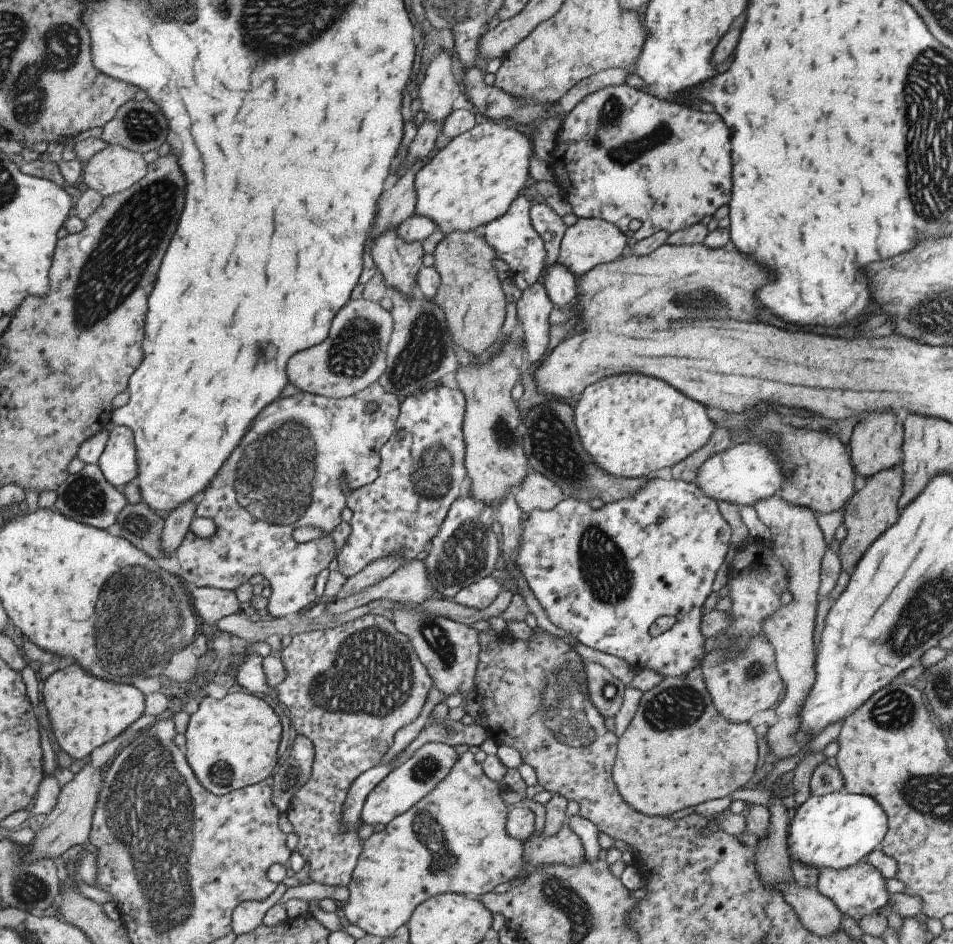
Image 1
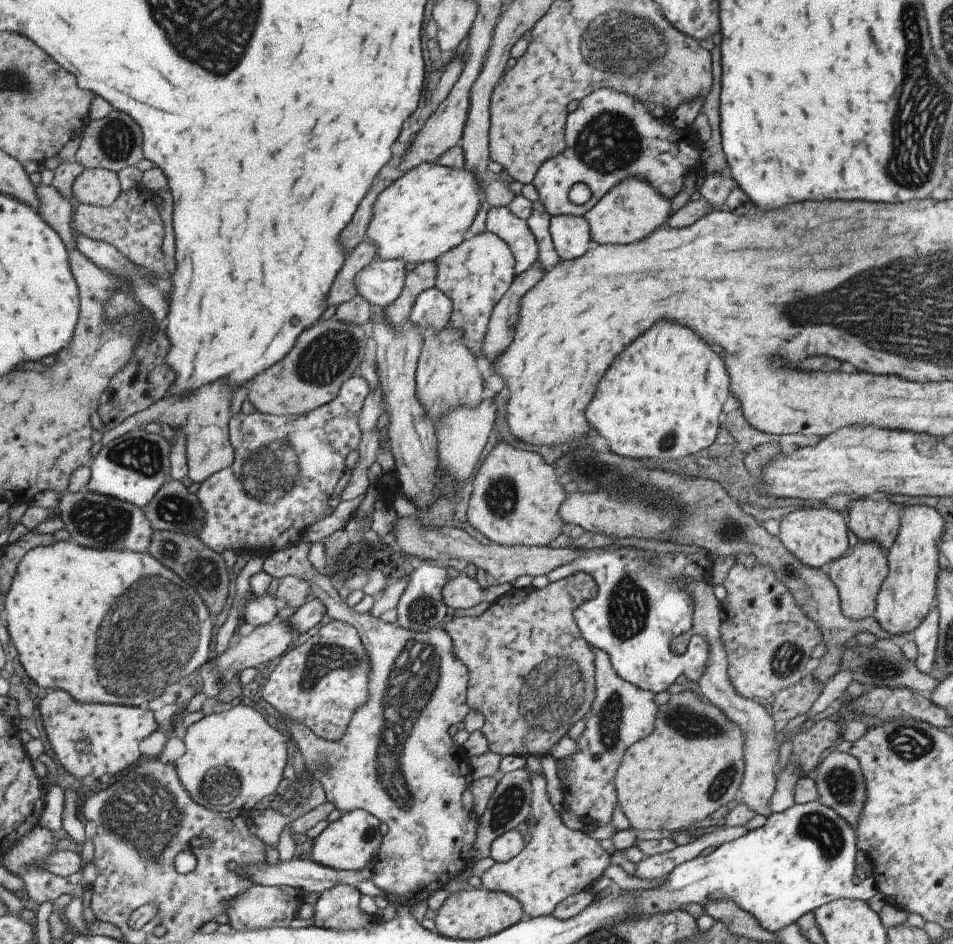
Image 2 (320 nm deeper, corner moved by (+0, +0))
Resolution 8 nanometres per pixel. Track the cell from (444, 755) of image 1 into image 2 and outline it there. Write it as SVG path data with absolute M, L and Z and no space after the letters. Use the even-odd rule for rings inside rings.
M355 809L329 823L314 839L310 840L308 854L313 862L324 867L339 871L362 869L374 860L381 839L378 818L363 809Z

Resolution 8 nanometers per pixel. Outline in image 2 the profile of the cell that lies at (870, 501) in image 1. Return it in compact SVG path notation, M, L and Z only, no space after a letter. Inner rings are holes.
M859 542L853 551L846 552L826 566L826 573L838 592L840 609L844 617L853 621L871 617L883 579L887 576L886 554L875 543Z

